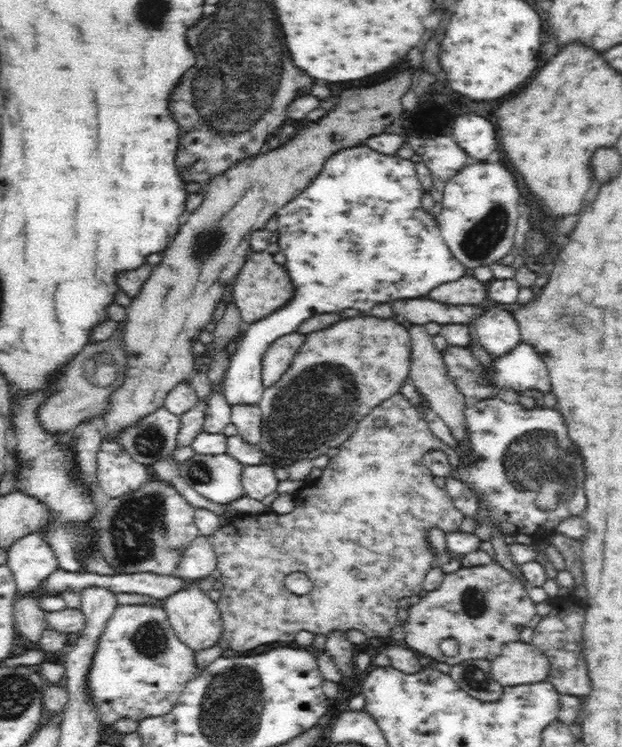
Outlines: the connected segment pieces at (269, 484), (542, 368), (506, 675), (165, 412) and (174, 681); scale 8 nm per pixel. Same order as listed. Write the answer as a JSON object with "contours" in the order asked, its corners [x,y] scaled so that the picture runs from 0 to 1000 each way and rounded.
{"contours":[[[[392,622],[387,635],[387,647],[395,664],[408,669],[421,669],[437,661],[447,651],[449,643],[439,627],[421,622]]],[[[836,456],[822,470],[791,475],[791,487],[778,491],[783,511],[807,525],[884,525],[884,509],[876,485],[865,470],[846,456]]],[[[854,861],[814,862],[788,889],[791,908],[807,918],[854,917],[881,905],[881,880]]],[[[254,546],[251,552],[225,560],[219,568],[199,573],[190,592],[219,618],[248,621],[280,605],[289,561],[270,548]]],[[[190,811],[150,873],[137,921],[167,971],[196,961],[232,964],[277,952],[299,914],[323,901],[314,890],[314,871],[302,869],[268,831],[265,813]]]]}

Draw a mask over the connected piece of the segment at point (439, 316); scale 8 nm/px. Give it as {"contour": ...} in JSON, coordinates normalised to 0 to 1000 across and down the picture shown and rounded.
{"contour":[[[659,399],[659,402],[643,402],[629,407],[637,418],[637,423],[650,423],[661,434],[685,434],[686,431],[703,431],[715,434],[760,434],[777,419],[778,414],[767,410],[720,410],[720,407],[704,407],[688,399]]]}

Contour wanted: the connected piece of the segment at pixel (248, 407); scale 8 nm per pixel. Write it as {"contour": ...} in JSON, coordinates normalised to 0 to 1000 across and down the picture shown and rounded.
{"contour":[[[379,541],[371,545],[371,565],[381,573],[381,581],[386,582],[395,592],[413,596],[421,586],[421,561],[420,546],[412,541]]]}

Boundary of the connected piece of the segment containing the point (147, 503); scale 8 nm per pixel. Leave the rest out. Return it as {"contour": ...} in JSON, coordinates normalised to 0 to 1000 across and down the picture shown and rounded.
{"contour":[[[238,644],[215,659],[178,667],[153,688],[159,707],[156,731],[167,750],[190,768],[278,770],[294,736],[323,716],[312,696],[314,683],[277,648]]]}

